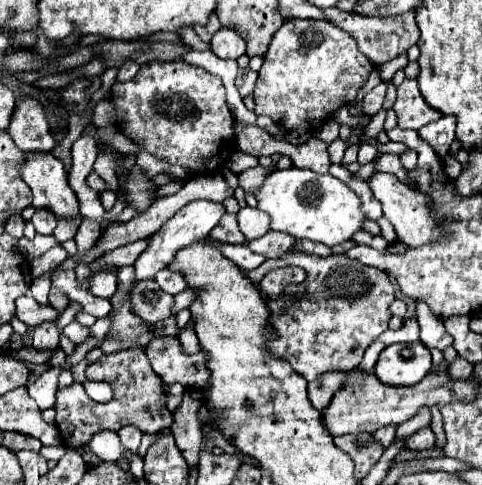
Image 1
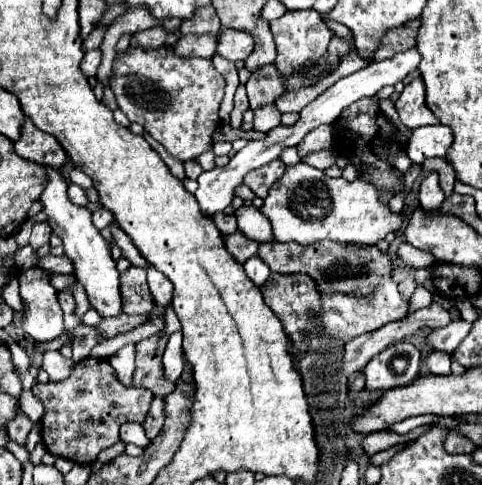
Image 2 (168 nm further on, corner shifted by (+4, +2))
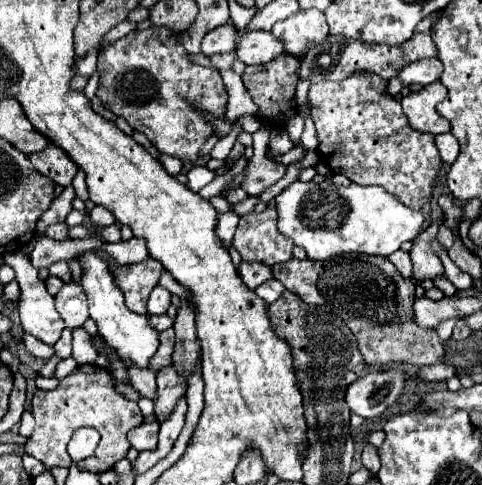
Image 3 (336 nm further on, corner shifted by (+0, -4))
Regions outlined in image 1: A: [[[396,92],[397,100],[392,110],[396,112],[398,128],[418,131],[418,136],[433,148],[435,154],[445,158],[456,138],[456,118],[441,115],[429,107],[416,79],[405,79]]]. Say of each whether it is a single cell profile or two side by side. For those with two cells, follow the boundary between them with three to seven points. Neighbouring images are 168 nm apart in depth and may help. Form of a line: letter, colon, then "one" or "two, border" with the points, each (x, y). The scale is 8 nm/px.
A: two, border (442, 117), (425, 124), (417, 130)

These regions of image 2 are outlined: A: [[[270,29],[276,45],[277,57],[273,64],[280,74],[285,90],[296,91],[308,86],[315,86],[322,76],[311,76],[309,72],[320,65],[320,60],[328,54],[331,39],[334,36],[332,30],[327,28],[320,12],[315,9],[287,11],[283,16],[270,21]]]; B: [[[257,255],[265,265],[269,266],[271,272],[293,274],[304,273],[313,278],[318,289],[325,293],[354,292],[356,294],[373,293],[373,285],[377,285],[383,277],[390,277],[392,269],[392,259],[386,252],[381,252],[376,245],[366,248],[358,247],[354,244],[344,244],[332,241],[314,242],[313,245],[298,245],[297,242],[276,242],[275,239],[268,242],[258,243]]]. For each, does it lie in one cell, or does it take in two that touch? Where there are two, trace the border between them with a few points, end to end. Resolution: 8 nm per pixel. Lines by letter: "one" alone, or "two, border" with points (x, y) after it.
A: one
B: one

